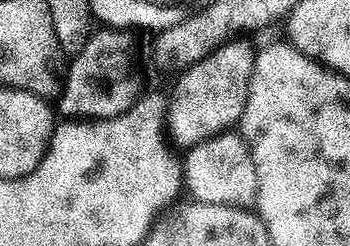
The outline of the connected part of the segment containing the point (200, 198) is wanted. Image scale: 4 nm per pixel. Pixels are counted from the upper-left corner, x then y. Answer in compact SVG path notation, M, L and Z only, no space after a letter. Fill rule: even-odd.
M223 133L205 139L202 143L197 143L185 152L182 163L182 178L185 190L190 190L189 198L200 203L211 203L212 205L228 205L229 207L244 207L247 209L254 207L256 197L256 165L252 165L252 157L245 139L238 133Z

